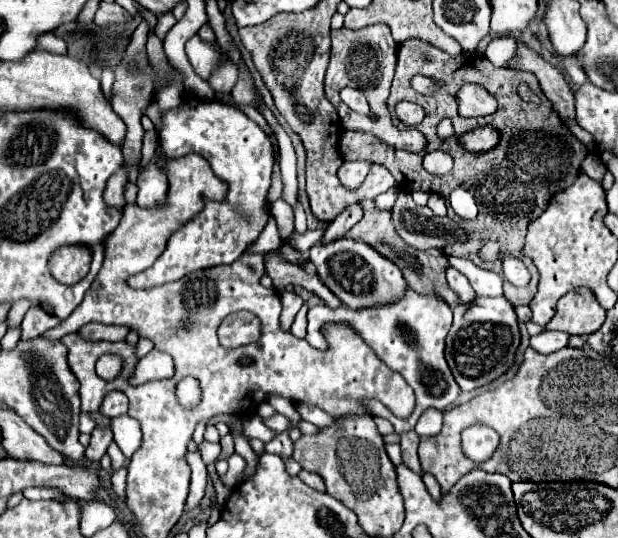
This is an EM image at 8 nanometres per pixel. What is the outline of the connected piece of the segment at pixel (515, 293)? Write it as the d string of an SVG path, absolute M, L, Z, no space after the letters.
M523 258L523 260L525 260L525 264L527 264L529 272L531 272L531 282L529 282L529 286L525 286L525 288L515 288L515 286L511 286L509 282L505 282L505 286L503 286L505 296L507 296L507 300L509 300L513 306L517 306L517 304L529 304L531 298L533 298L535 292L537 292L537 278L539 278L539 274L535 274L533 262L529 262L527 258Z

